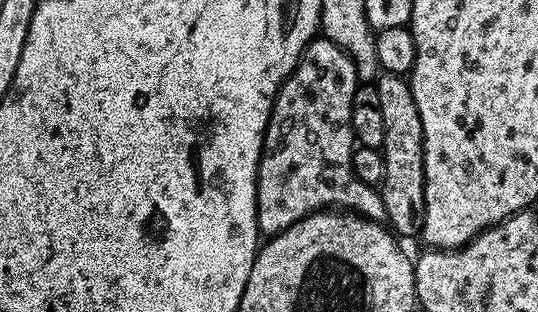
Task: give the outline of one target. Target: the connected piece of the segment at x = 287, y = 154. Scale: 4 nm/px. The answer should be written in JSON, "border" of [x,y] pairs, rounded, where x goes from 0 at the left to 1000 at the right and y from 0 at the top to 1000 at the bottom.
{"border":[[[600,112],[589,115],[565,154],[565,173],[558,179],[558,196],[546,215],[546,228],[530,253],[524,279],[513,295],[513,314],[506,333],[506,365],[491,423],[491,481],[483,490],[483,532],[476,551],[476,718],[485,750],[520,747],[526,734],[539,728],[554,702],[561,702],[576,683],[610,676],[619,663],[632,676],[660,676],[686,696],[691,708],[712,712],[716,705],[714,654],[704,615],[693,596],[673,587],[673,574],[665,574],[665,561],[658,561],[658,535],[654,532],[654,487],[665,474],[665,455],[654,417],[654,333],[658,330],[664,269],[658,202],[645,170],[638,170],[613,122]]]}

